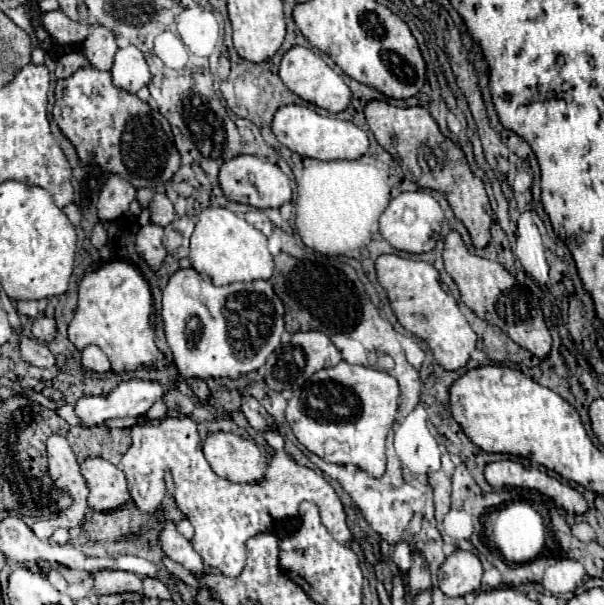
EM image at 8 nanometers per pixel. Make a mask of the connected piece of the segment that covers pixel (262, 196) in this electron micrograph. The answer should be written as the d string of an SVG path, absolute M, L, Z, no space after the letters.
M240 155L226 161L220 171L220 185L228 199L238 203L248 203L258 209L282 207L292 197L292 185L290 179L284 175L284 171L276 163L270 163L254 155Z

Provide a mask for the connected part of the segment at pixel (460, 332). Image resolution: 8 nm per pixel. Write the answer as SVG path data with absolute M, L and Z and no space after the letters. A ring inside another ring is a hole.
M398 255L378 257L376 271L378 271L378 281L386 289L400 325L404 325L412 335L424 339L432 349L436 361L444 369L456 371L466 367L478 337L474 335L462 311L458 309L456 299L440 285L438 271L426 261L402 259Z

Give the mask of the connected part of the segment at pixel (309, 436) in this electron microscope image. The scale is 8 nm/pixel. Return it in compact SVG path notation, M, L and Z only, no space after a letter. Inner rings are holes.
M340 361L336 367L316 371L298 391L294 391L286 407L286 421L292 427L296 439L320 459L342 465L352 463L370 475L382 475L386 471L386 435L396 419L398 395L398 381L388 373Z

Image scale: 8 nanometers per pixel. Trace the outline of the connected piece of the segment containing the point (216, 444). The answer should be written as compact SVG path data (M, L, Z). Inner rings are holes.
M208 433L202 451L212 471L234 483L254 483L266 471L266 459L254 441L234 433Z

